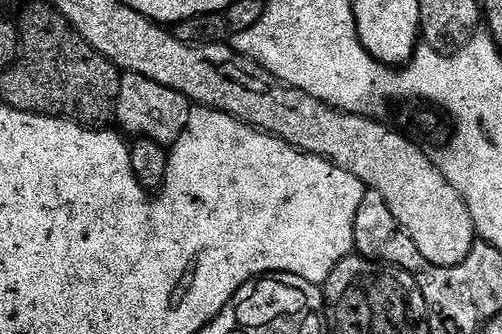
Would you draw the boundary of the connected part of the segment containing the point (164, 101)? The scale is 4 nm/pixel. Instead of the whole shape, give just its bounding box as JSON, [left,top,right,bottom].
[114,71,192,145]

